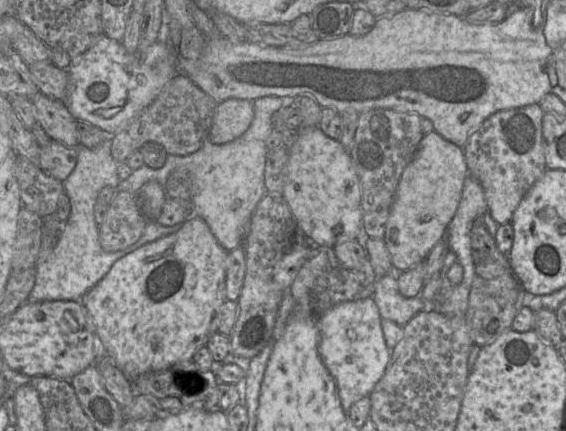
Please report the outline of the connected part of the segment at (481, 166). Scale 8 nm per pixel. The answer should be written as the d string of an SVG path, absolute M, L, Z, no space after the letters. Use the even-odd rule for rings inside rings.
M538 104L497 112L471 133L464 146L469 172L480 182L488 212L500 225L511 223L524 196L547 170L542 143L543 115Z

